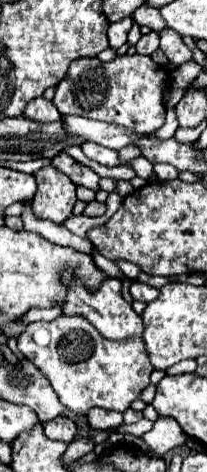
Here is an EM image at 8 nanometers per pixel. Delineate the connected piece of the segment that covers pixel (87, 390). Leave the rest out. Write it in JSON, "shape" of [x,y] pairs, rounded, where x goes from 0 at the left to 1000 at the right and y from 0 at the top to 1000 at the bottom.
{"shape":[[[304,667],[237,684],[140,684],[130,701],[82,714],[82,735],[208,786],[256,828],[285,837],[285,850],[362,879],[420,879],[449,862],[594,875],[720,816],[720,794],[739,786],[681,722],[546,727],[488,714],[401,672]]]}

